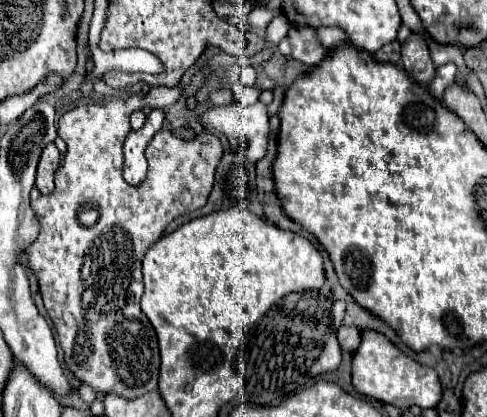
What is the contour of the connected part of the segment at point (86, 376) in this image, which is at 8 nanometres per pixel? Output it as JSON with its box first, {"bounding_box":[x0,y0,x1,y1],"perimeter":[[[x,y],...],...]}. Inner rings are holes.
{"bounding_box":[25,96,223,398],"perimeter":[[[129,96],[125,100],[109,100],[103,104],[77,106],[59,118],[59,136],[67,144],[67,156],[63,158],[55,184],[57,190],[51,194],[41,194],[37,188],[31,192],[31,206],[41,222],[41,232],[35,242],[25,250],[29,258],[29,268],[37,276],[45,308],[57,328],[61,346],[65,350],[65,366],[81,382],[93,386],[101,396],[117,392],[123,398],[139,398],[141,394],[157,390],[159,380],[159,344],[155,328],[149,318],[141,312],[139,300],[143,296],[143,274],[141,260],[147,248],[163,234],[167,224],[187,212],[205,206],[211,188],[213,174],[223,156],[221,142],[209,134],[201,132],[191,140],[177,138],[171,130],[159,130],[145,148],[145,158],[149,162],[147,178],[139,186],[129,186],[123,176],[123,140],[131,132],[129,116],[145,106],[143,98]],[[83,206],[91,206],[99,212],[93,226],[83,226],[77,218]],[[85,304],[97,304],[99,312]]]}

